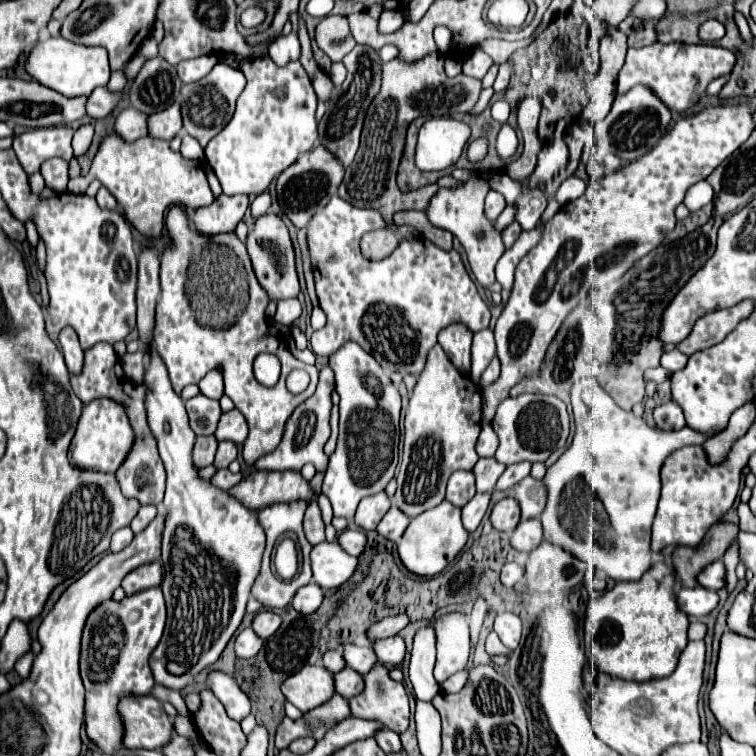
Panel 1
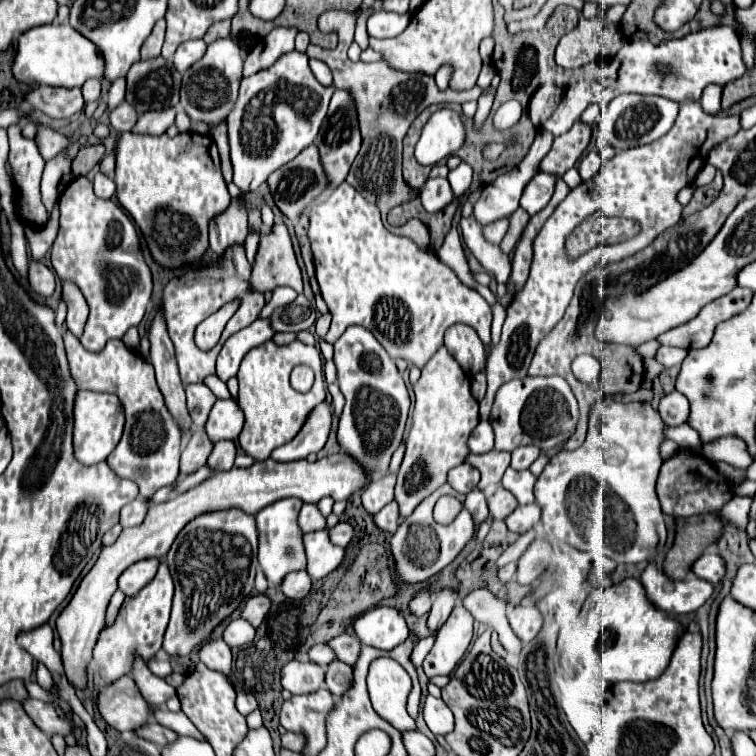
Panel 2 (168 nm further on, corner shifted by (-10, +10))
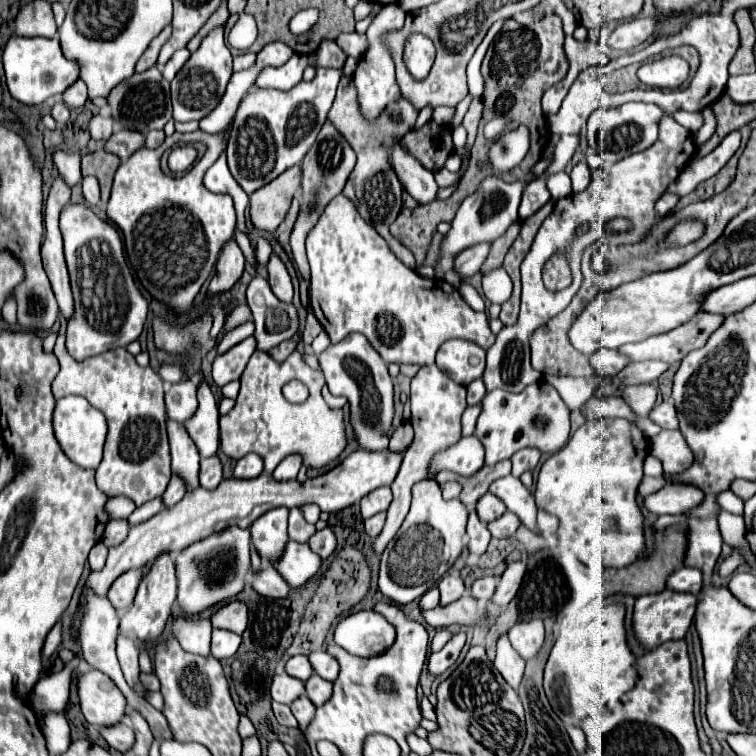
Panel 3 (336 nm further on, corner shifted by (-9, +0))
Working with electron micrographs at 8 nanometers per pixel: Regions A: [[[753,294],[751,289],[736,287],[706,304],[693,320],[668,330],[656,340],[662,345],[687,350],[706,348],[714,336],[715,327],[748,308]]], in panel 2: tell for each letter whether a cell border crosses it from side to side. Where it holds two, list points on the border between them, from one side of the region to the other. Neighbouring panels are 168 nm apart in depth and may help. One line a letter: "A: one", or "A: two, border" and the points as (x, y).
A: one

